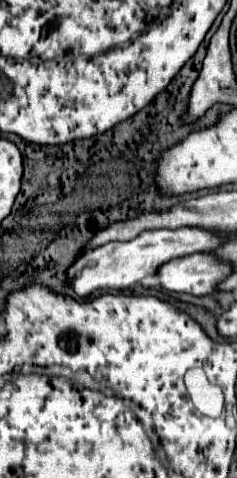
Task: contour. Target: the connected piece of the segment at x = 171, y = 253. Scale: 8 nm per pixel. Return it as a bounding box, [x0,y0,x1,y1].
[67,229,221,299]

